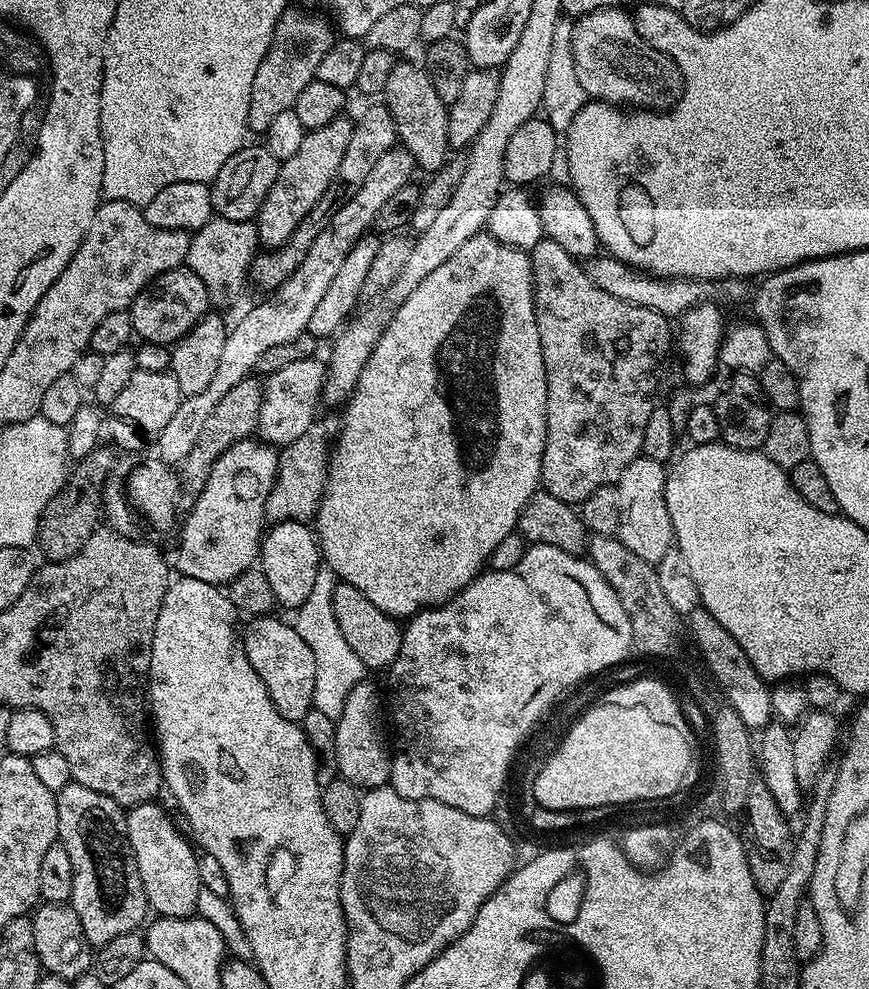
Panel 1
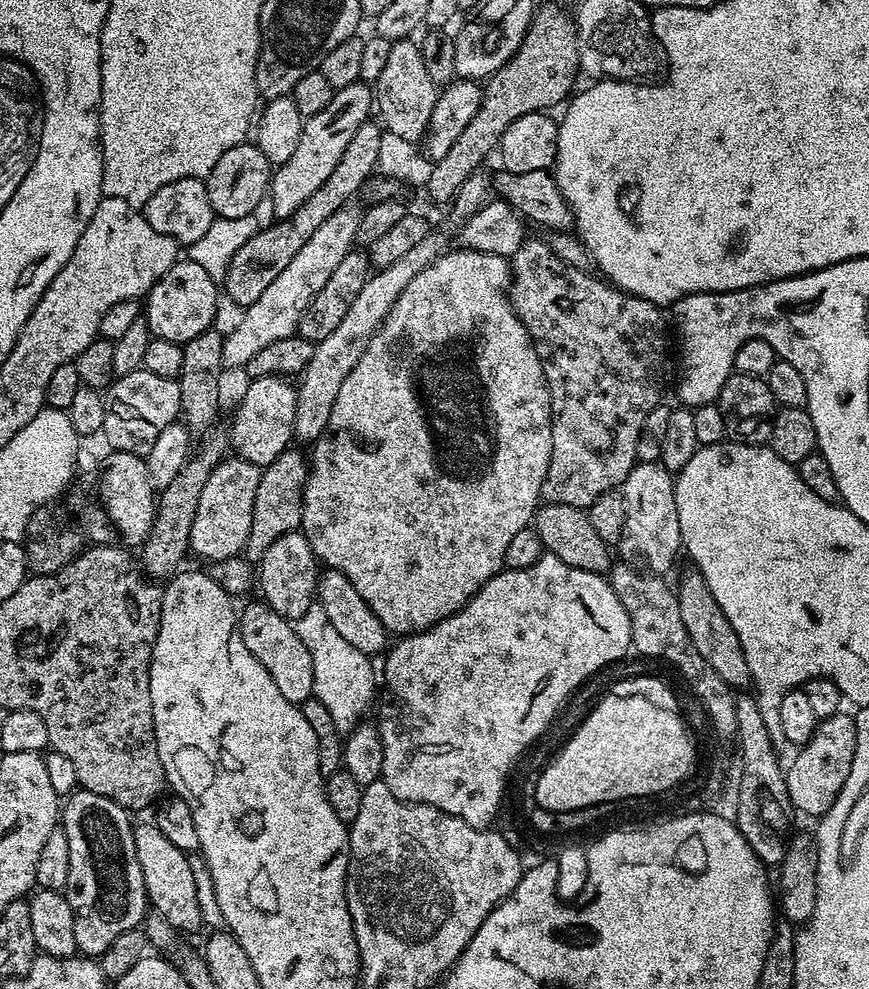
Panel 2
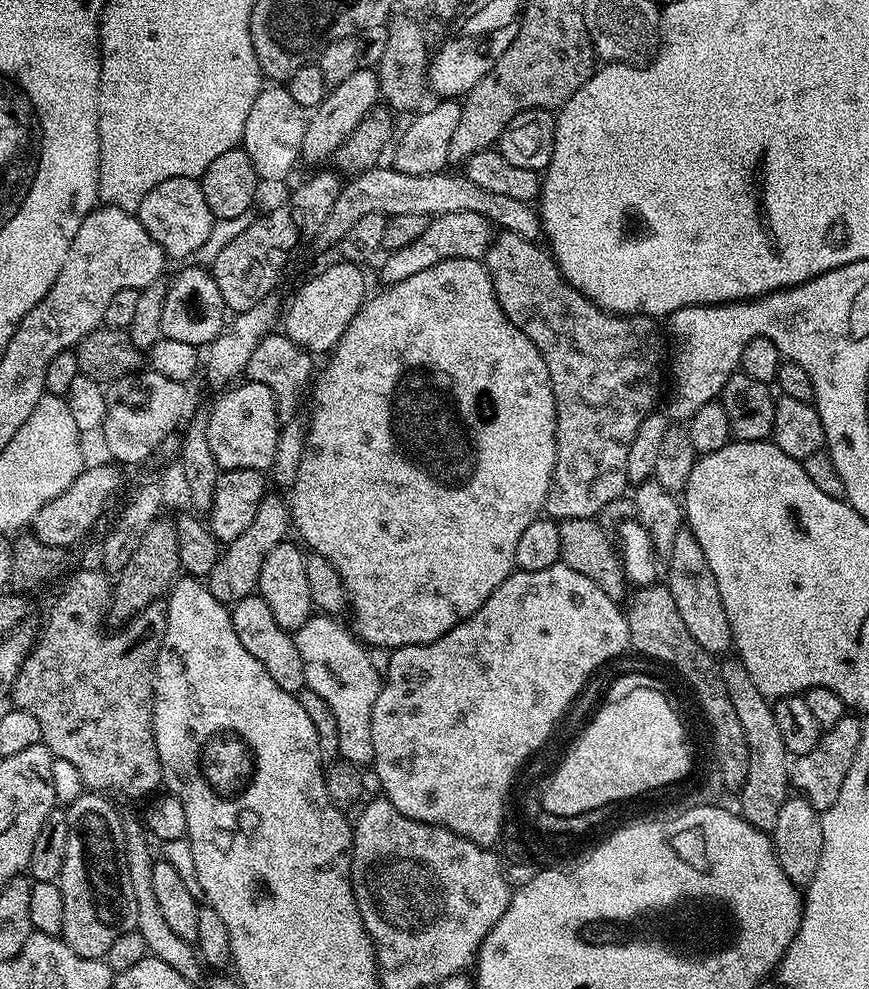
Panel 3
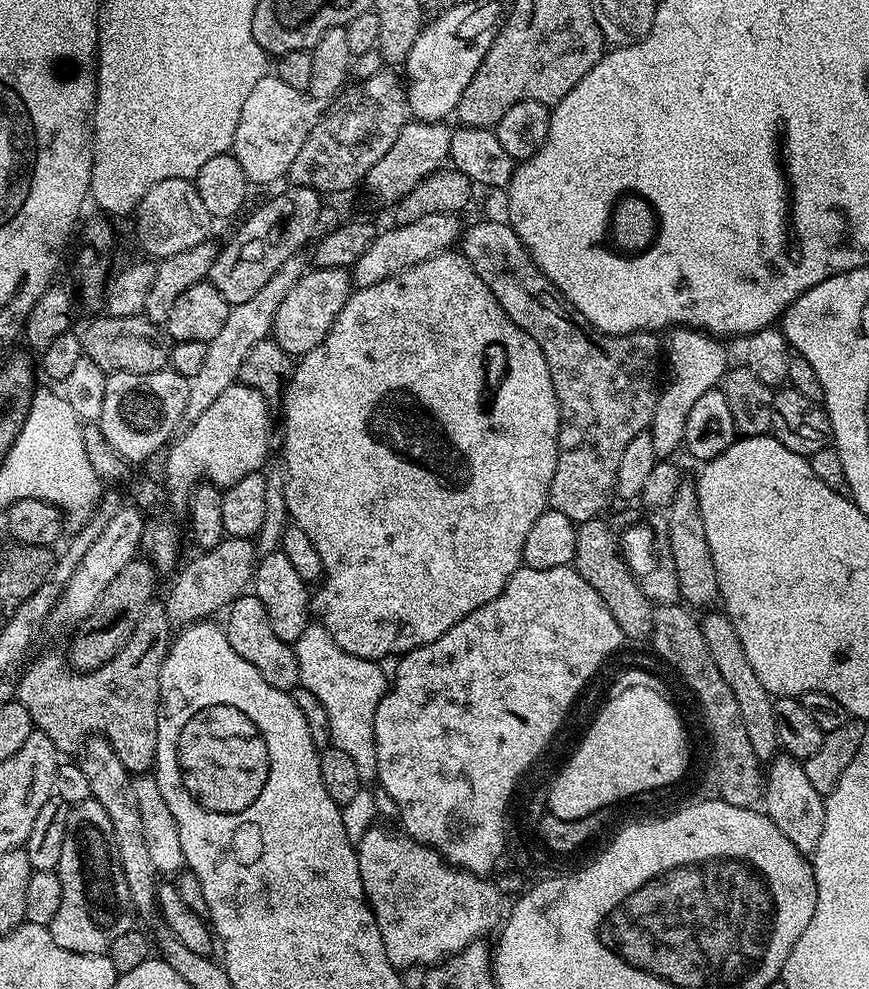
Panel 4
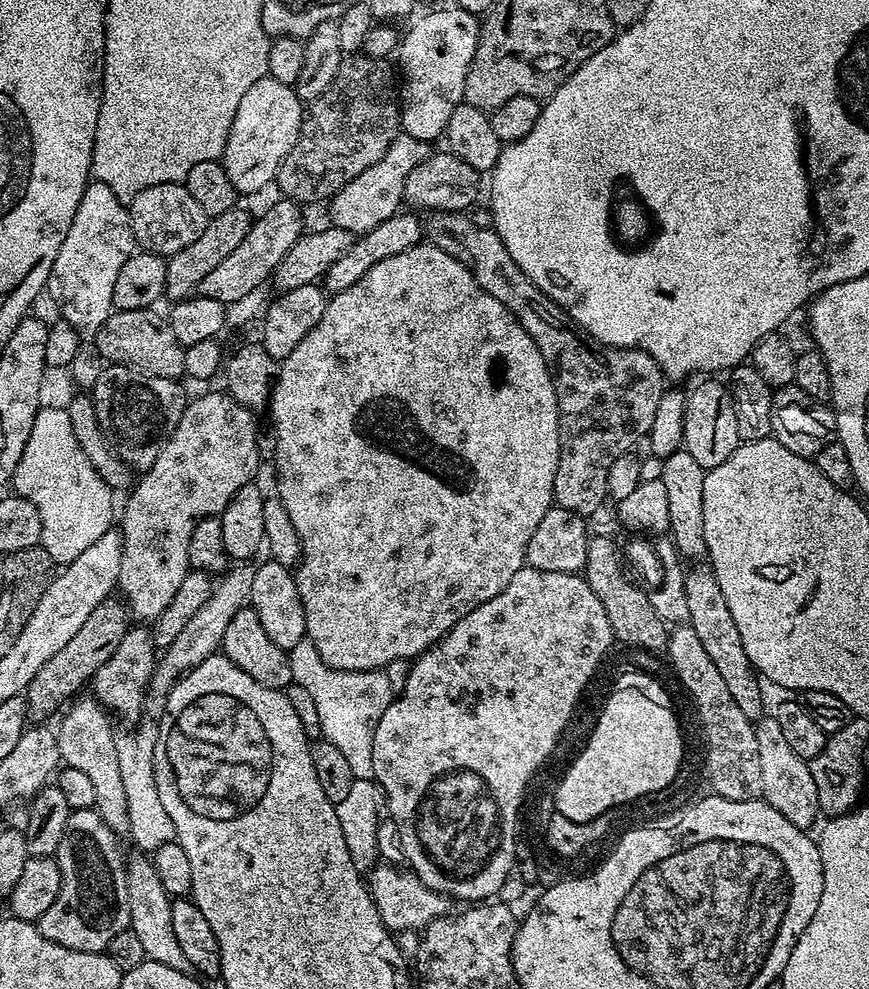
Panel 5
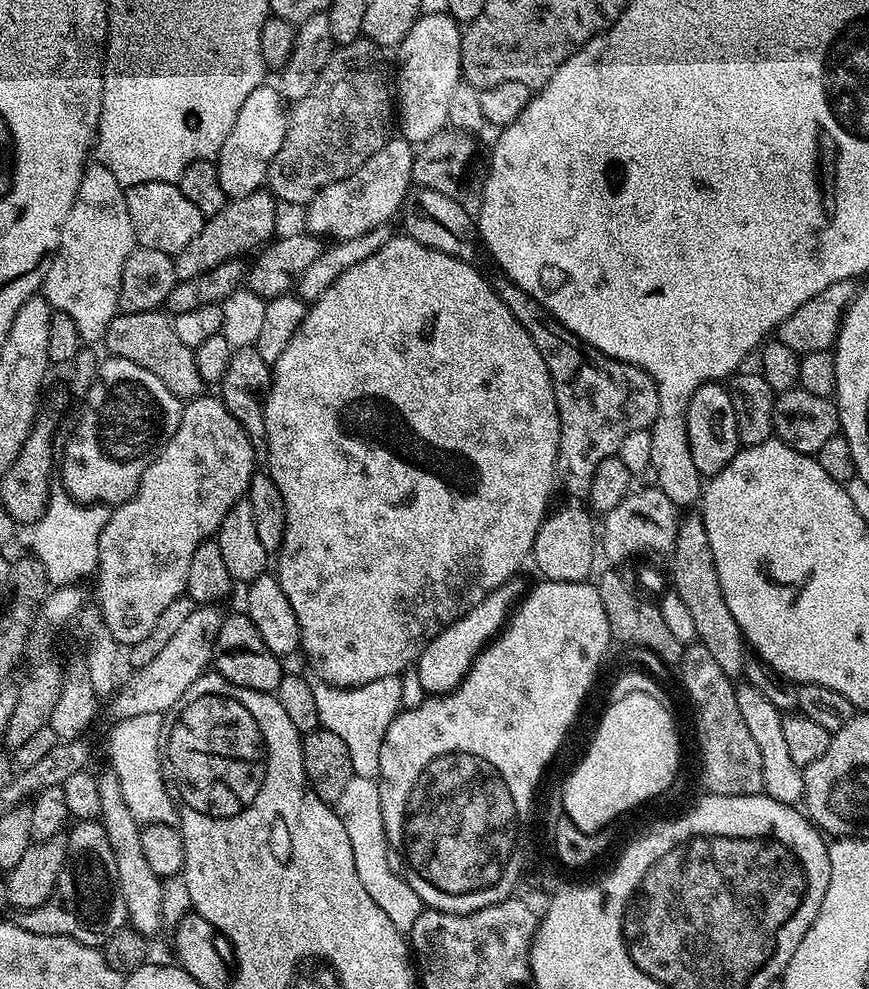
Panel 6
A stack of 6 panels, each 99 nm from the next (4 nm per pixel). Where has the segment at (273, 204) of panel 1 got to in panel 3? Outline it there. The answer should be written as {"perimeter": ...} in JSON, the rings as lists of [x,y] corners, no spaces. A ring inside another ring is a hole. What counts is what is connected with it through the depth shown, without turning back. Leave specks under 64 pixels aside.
{"perimeter":[[[356,68],[346,82],[331,89],[324,101],[307,117],[306,134],[302,138],[300,160],[308,164],[320,164],[323,160],[331,161],[336,152],[346,142],[346,138],[367,120],[380,95],[380,73],[376,68]]]}

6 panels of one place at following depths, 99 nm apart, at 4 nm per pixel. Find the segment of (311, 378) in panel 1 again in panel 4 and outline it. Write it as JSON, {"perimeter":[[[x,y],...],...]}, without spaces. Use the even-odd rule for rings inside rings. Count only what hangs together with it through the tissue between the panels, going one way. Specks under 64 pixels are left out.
{"perimeter":[[[239,382],[226,386],[225,392],[199,416],[198,422],[187,425],[171,443],[167,449],[168,461],[164,467],[163,475],[168,476],[169,482],[176,488],[188,490],[205,480],[223,490],[234,482],[246,478],[246,474],[261,471],[265,467],[263,464],[267,462],[268,455],[270,455],[268,437],[273,428],[272,420],[268,416],[271,416],[270,409],[266,406],[262,394],[258,394],[258,390]]]}

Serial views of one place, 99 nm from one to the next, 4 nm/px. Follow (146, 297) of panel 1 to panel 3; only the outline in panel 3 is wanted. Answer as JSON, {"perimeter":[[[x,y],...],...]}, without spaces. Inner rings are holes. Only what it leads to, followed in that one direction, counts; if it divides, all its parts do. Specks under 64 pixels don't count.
{"perimeter":[[[204,266],[195,267],[184,268],[173,280],[167,281],[166,302],[162,305],[162,336],[174,338],[177,342],[207,346],[224,331],[226,309],[211,271]]]}

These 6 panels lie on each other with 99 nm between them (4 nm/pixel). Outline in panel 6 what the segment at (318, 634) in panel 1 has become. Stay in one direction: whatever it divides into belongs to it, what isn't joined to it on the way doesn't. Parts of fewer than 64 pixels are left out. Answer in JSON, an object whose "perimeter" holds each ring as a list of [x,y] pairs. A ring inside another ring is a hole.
{"perimeter":[[[387,676],[378,678],[374,682],[366,682],[357,688],[331,688],[326,682],[312,680],[314,703],[318,706],[320,727],[342,738],[346,750],[350,750],[354,776],[371,780],[379,777],[382,738],[386,738],[386,730],[390,730],[390,722],[394,722],[394,718],[401,712],[402,705],[405,703],[402,681],[400,676]]]}

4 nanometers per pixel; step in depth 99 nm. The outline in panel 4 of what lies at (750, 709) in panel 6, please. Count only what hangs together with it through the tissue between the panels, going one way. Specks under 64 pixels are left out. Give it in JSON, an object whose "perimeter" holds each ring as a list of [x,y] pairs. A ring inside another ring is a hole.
{"perimeter":[[[780,754],[767,765],[762,808],[774,826],[778,826],[778,830],[790,838],[797,850],[811,854],[816,849],[824,825],[824,796],[814,790],[810,778],[806,778],[806,770],[801,761]]]}

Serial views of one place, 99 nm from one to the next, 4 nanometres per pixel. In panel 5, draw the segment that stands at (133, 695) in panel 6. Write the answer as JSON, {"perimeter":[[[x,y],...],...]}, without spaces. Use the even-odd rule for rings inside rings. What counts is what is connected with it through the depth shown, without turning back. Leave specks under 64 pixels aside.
{"perimeter":[[[236,562],[215,581],[210,598],[206,598],[202,610],[198,610],[198,614],[194,614],[194,618],[190,618],[190,622],[182,626],[178,638],[174,638],[174,642],[170,642],[170,646],[163,649],[156,671],[152,673],[150,688],[153,693],[156,691],[166,694],[191,668],[221,651],[229,622],[234,619],[234,614],[238,614],[238,610],[245,608],[250,601],[250,585],[254,583],[255,573],[255,563]]]}

